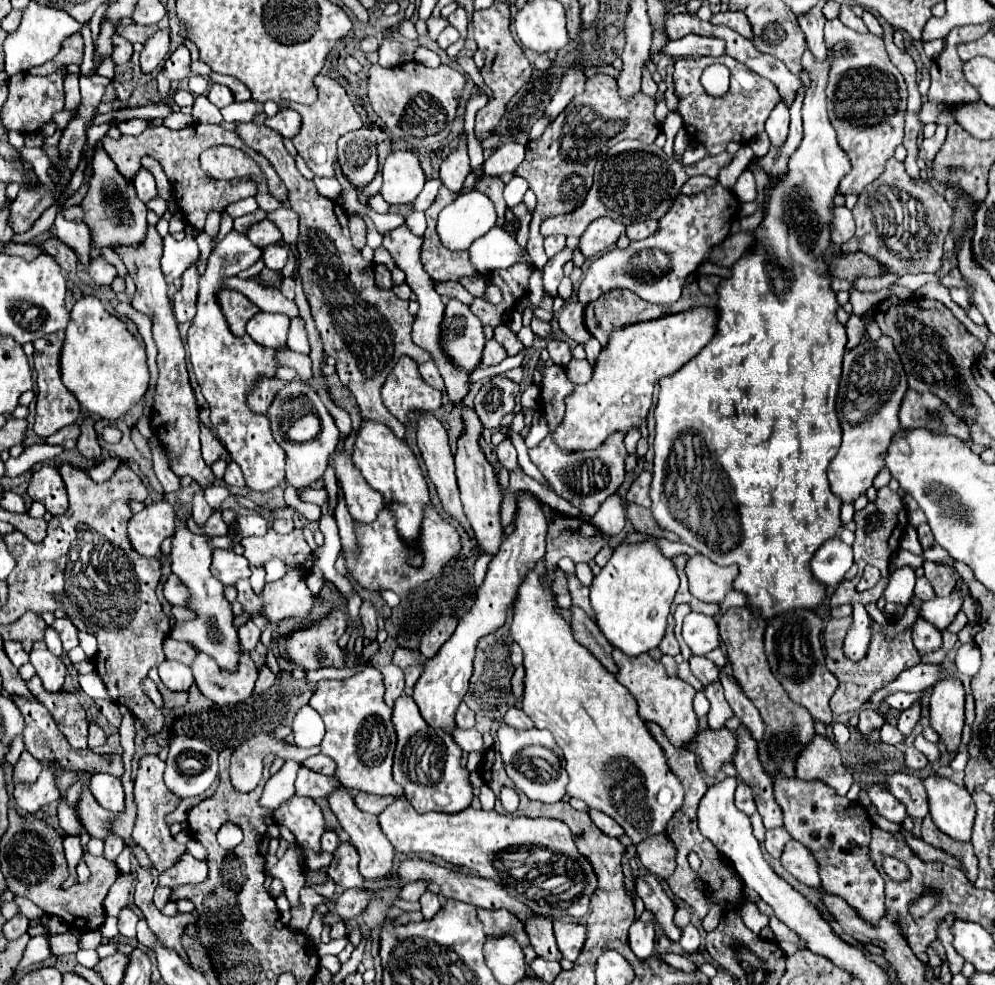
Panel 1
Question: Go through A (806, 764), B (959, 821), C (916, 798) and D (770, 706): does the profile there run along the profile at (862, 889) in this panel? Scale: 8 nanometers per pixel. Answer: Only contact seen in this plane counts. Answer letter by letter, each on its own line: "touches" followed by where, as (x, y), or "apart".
A: touches (824, 782)
B: apart
C: apart
D: touches (783, 774)

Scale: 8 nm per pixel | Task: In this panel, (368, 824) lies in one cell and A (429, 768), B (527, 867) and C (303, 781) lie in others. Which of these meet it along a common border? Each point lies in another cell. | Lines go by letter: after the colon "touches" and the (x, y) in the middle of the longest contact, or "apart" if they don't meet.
A: apart
B: touches (385, 834)
C: touches (341, 790)

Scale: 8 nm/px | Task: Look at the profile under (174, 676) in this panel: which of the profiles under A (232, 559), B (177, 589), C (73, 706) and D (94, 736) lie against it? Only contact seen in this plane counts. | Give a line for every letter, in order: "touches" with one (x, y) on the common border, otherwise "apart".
A: apart
B: apart
C: apart
D: apart

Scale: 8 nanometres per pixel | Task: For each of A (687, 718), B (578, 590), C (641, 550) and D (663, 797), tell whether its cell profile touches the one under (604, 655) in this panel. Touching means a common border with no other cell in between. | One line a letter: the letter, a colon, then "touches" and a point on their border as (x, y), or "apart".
A: touches (614, 662)
B: touches (584, 610)
C: touches (602, 634)
D: touches (589, 650)

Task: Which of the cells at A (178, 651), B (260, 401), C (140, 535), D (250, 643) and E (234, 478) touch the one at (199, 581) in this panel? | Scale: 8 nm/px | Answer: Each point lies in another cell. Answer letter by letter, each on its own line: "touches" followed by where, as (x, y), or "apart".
A: touches (183, 641)
B: apart
C: touches (174, 526)
D: touches (238, 640)
E: apart

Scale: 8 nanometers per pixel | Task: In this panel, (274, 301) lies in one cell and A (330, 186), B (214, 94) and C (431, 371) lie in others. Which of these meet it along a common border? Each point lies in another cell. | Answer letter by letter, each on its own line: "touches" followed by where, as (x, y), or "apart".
A: apart
B: apart
C: apart

